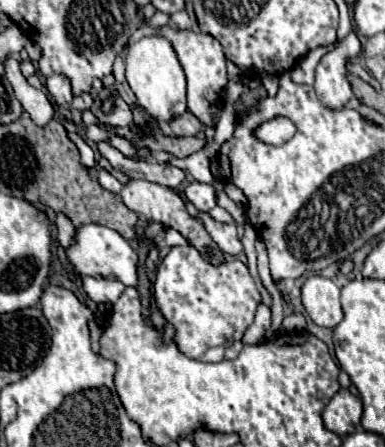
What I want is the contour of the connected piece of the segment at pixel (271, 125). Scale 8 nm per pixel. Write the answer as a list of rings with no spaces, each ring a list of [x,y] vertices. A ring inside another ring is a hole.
[[[271,119],[267,123],[263,123],[257,133],[255,133],[261,141],[271,143],[271,145],[281,145],[285,141],[289,141],[295,135],[295,127],[289,119]]]

